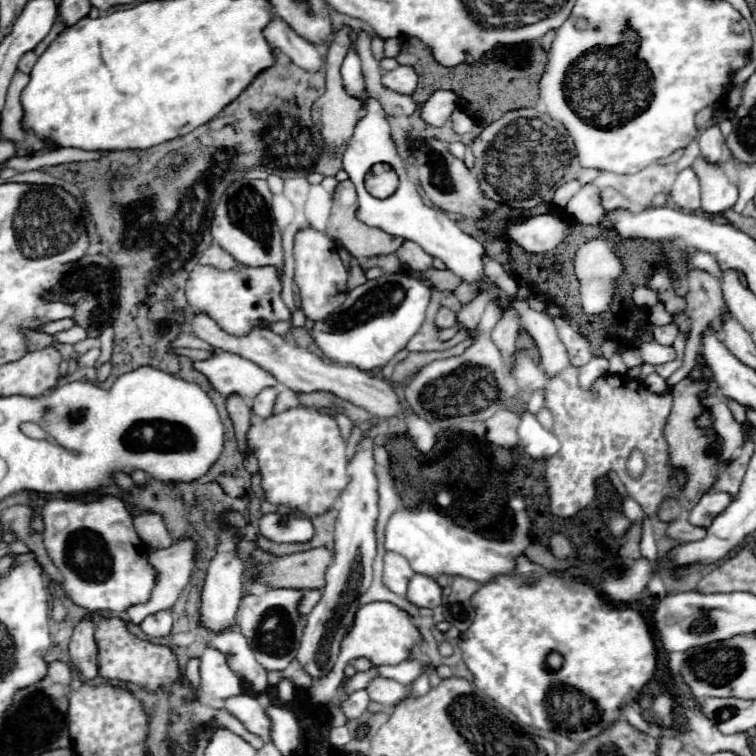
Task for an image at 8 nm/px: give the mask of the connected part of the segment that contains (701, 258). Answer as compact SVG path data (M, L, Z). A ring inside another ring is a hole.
M696 252L690 256L690 266L698 268L698 270L706 270L708 274L714 274L714 278L722 278L722 266L716 262L716 258L712 254L702 254Z

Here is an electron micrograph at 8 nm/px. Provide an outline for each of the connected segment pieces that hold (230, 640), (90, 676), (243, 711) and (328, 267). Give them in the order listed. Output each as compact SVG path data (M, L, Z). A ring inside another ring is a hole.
M222 630L222 634L212 632L210 644L226 654L230 668L246 678L256 692L264 692L268 688L268 672L256 662L246 638L238 630Z
M80 620L70 640L70 660L78 668L76 676L80 684L92 682L98 676L96 656L98 652L96 652L96 642L94 642L94 624Z
M243 692L242 696L234 696L228 698L224 702L224 708L234 714L244 726L246 730L250 730L252 734L260 736L264 742L270 742L270 730L272 730L272 720L266 712L266 708L270 704L270 699L266 694L257 696Z
M302 230L296 234L294 242L294 258L296 258L296 284L300 288L300 300L302 310L306 318L312 322L318 322L322 318L328 318L342 302L346 300L346 278L348 270L344 268L336 244L318 230Z

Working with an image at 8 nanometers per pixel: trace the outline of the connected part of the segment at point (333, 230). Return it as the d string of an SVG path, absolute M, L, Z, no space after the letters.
M344 180L344 182L340 182L340 186L334 192L334 206L332 206L330 222L328 222L328 234L334 238L334 242L342 244L358 260L372 258L372 256L384 256L384 254L396 254L396 250L402 246L404 240L394 238L394 236L386 234L384 230L366 226L364 222L358 222L356 210L358 210L358 196L354 190L354 184L350 180Z

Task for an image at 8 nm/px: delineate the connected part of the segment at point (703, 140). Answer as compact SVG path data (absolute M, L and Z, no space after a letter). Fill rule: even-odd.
M710 126L702 132L702 136L698 138L698 144L700 144L700 152L702 156L708 160L708 162L714 162L718 164L722 160L722 146L724 146L726 138L722 136L720 128L718 126Z

